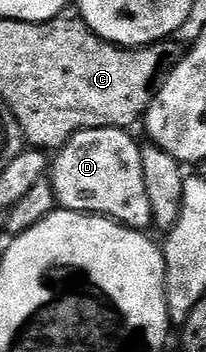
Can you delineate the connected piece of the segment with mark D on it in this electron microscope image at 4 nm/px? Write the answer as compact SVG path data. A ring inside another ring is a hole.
M122 128L81 130L54 153L49 164L49 179L55 191L55 203L68 212L86 212L92 216L106 216L127 228L147 230L152 227L149 194L145 194L145 174L141 174L141 144Z

